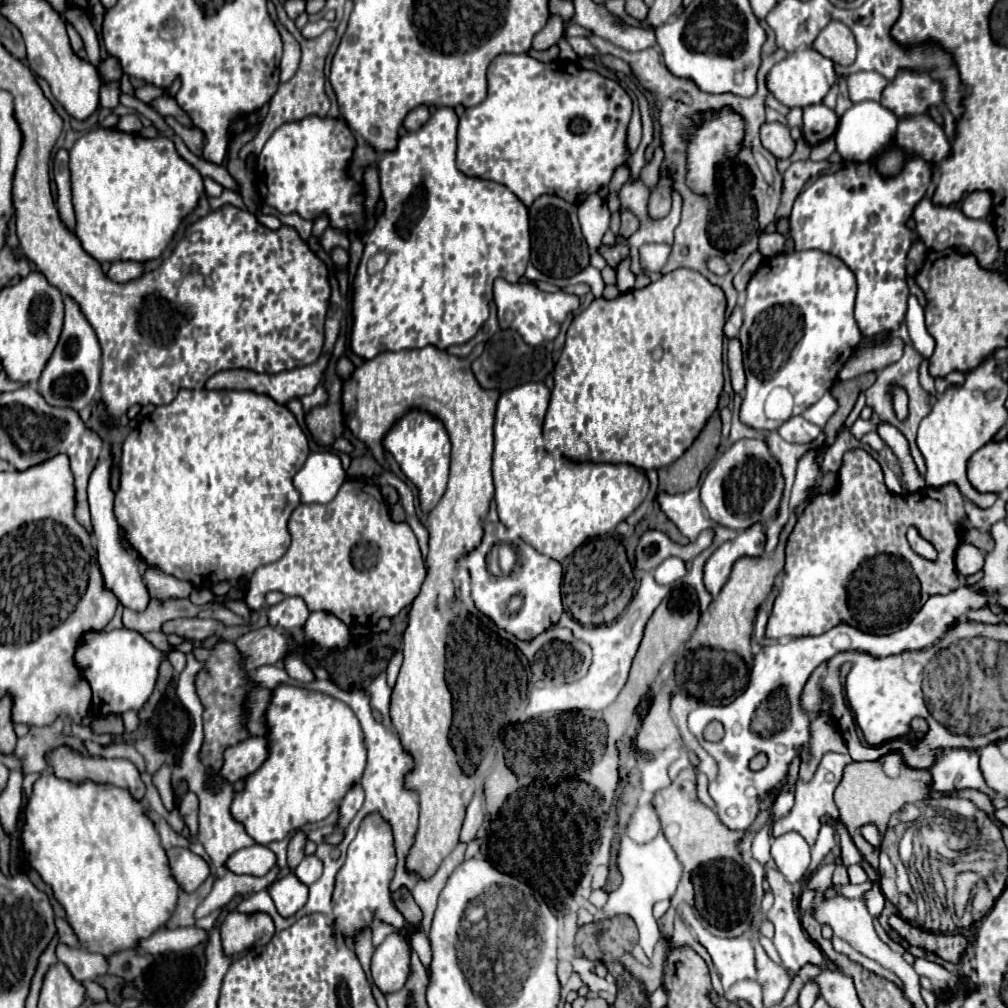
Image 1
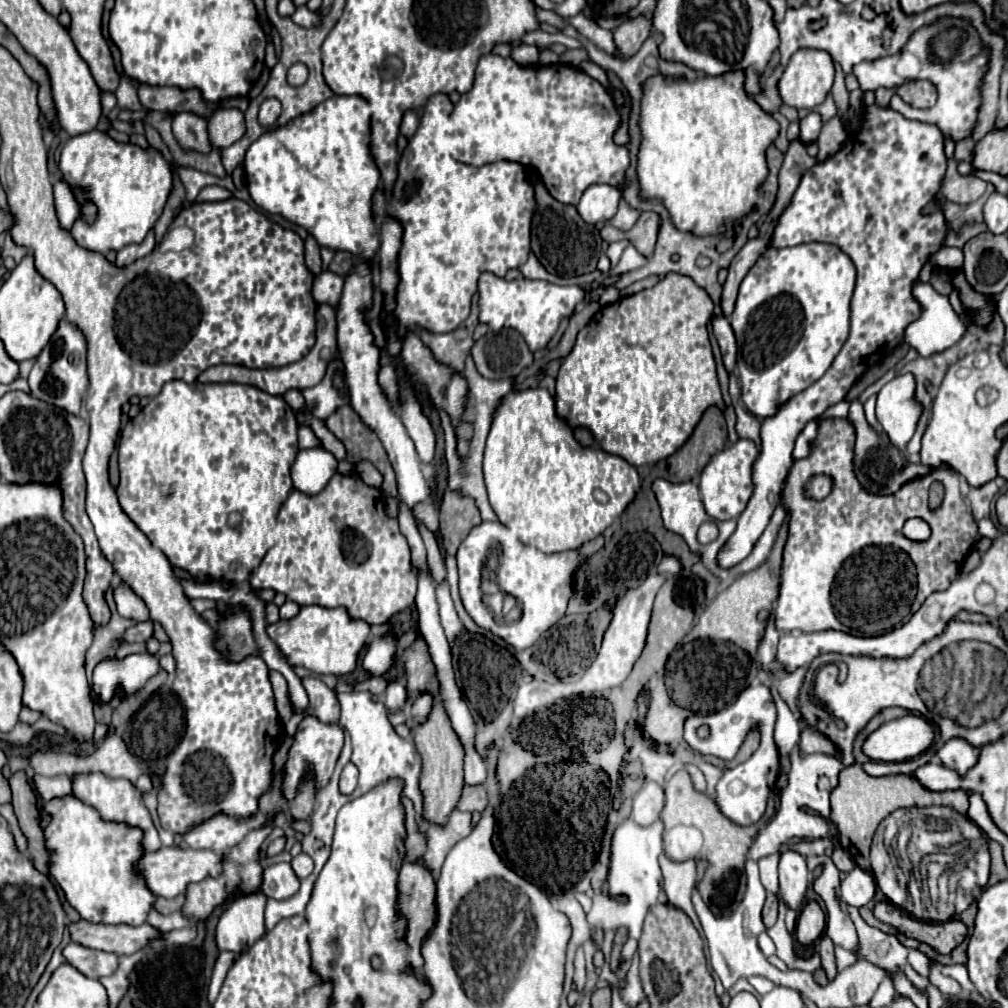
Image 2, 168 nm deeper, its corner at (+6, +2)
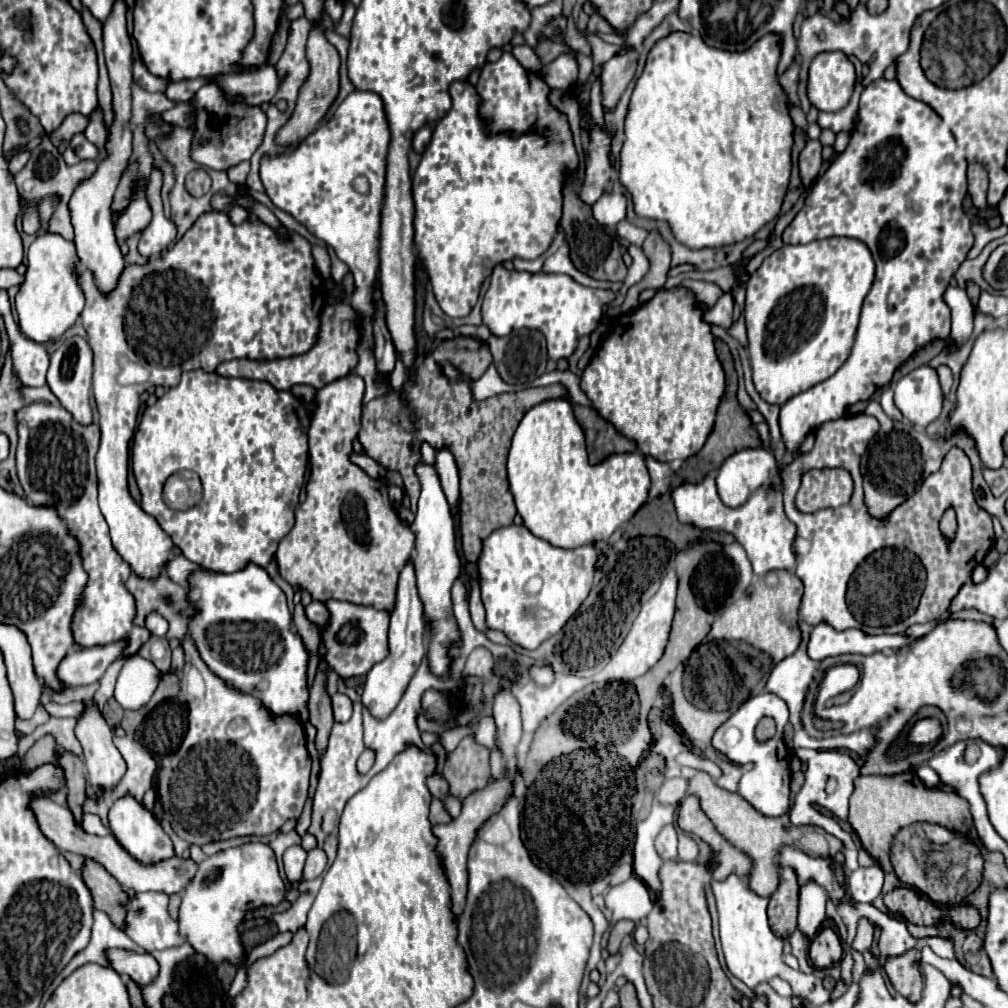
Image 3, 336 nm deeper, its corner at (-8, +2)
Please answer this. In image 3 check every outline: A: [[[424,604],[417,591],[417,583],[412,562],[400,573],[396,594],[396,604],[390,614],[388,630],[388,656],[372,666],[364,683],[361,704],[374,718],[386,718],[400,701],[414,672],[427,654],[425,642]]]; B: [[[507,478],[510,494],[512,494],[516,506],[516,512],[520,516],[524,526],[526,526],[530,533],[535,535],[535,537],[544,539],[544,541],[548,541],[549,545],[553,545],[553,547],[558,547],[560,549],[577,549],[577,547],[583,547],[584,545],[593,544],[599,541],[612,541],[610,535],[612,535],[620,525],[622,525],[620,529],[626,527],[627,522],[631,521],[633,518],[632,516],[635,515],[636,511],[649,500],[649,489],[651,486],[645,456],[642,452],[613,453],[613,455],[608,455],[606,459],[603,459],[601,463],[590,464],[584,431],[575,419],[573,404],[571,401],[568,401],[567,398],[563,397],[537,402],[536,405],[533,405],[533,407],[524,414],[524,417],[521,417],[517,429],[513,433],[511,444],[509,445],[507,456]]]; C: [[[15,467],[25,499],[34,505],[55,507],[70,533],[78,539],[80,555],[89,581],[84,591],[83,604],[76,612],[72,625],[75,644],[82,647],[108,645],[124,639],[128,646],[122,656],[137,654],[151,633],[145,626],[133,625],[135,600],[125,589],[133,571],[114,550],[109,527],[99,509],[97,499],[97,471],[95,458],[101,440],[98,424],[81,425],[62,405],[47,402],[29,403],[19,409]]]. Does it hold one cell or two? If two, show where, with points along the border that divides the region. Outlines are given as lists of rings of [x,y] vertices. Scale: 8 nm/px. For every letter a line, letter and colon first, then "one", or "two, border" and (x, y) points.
A: one
B: one
C: one

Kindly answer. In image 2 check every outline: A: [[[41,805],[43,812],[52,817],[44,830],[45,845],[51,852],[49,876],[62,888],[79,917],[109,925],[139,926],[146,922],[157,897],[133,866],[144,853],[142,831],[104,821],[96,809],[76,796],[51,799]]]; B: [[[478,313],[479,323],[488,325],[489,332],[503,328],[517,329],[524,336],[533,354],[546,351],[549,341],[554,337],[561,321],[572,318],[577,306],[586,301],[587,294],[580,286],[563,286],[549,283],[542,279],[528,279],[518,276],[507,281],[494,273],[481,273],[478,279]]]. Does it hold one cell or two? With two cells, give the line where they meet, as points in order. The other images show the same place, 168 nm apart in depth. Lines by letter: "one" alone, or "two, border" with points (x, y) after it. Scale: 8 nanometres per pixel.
A: one
B: one

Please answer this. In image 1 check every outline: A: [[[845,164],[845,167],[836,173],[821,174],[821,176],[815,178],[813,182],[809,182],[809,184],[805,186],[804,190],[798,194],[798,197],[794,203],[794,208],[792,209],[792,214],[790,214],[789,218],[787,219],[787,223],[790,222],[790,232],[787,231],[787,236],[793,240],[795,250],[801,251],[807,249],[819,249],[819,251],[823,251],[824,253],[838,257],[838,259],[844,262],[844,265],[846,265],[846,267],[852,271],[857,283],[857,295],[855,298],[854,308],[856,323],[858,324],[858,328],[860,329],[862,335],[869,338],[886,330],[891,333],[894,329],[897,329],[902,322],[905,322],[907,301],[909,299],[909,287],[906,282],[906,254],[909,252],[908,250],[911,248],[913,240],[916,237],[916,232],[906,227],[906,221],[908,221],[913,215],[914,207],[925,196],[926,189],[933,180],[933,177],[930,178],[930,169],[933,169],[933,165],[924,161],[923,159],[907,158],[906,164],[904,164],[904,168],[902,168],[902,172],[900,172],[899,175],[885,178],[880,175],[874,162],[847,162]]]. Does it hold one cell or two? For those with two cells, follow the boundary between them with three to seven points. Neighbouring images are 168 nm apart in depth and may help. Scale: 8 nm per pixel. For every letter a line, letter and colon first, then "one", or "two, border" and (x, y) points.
A: one

